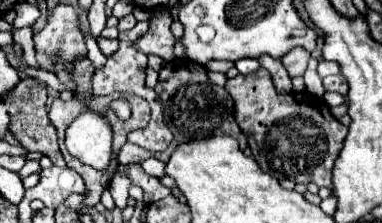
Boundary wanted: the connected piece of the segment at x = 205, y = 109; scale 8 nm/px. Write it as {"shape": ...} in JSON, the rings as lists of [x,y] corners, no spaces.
{"shape":[[[175,58],[165,64],[159,72],[159,82],[155,86],[155,92],[159,94],[159,100],[163,102],[165,110],[165,122],[169,130],[173,132],[173,142],[165,152],[147,152],[135,144],[125,144],[119,152],[119,162],[129,164],[129,162],[143,162],[147,158],[157,158],[161,162],[169,160],[169,154],[177,148],[177,144],[187,142],[191,138],[207,138],[213,134],[229,134],[239,140],[239,146],[245,150],[247,148],[247,136],[241,132],[233,118],[233,100],[227,94],[225,88],[215,86],[207,78],[207,70],[201,64],[193,64],[187,58]]]}

